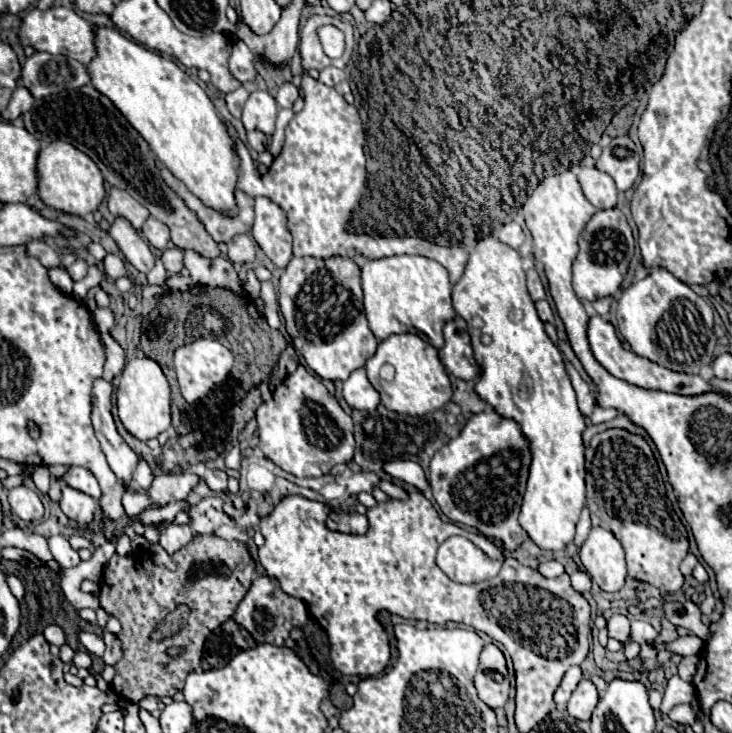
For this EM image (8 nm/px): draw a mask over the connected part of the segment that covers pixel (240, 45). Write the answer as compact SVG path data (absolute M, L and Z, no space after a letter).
M238 38L234 40L228 66L230 66L230 74L236 80L240 80L242 84L248 82L248 80L254 80L254 74L256 74L256 70L254 70L254 56L252 56L250 48Z

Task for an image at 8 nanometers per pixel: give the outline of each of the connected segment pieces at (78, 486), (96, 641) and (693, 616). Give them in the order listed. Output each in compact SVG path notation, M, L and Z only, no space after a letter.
M68 468L62 476L62 482L66 482L68 486L74 488L74 490L80 490L92 498L100 498L100 486L96 484L96 478L86 470L86 468Z
M80 632L80 642L86 646L88 652L92 652L92 654L98 657L102 657L102 654L104 654L104 642L102 642L102 638L98 638L96 634Z
M686 600L684 604L682 602L666 602L664 614L670 622L674 622L676 626L684 626L684 628L692 630L704 642L712 636L710 626L704 626L702 620L700 620L700 616L702 616L700 608L692 600Z

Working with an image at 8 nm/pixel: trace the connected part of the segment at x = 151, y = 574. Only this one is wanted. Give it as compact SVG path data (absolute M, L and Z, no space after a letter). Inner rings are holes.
M196 536L192 542L172 554L176 564L174 570L156 566L150 554L130 554L114 558L104 568L100 582L100 606L114 618L120 620L124 658L114 666L116 676L112 688L118 696L140 702L144 696L174 696L184 688L184 678L190 670L200 670L200 656L208 634L222 622L232 618L236 606L246 596L252 578L256 574L256 562L244 542L224 540L218 536ZM178 604L190 608L186 626L174 636L162 642L150 640L156 624L172 612ZM168 648L182 648L180 656L170 658Z

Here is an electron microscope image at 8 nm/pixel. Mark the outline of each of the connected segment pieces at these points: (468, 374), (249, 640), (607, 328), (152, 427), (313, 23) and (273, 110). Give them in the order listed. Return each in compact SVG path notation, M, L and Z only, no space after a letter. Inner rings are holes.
M456 318L444 326L446 346L440 350L444 368L462 380L476 380L480 376L480 364L474 358L470 334L466 322Z
M228 620L226 624L222 624L218 628L218 632L210 634L206 648L204 648L204 660L208 662L208 664L204 664L206 670L224 666L238 650L246 650L256 644L254 638L246 630L242 630L242 628L238 630L238 628L240 626L234 620Z
M590 316L588 320L588 344L590 344L590 350L594 354L594 358L616 378L620 380L626 380L634 386L640 386L640 388L650 388L650 390L664 390L664 392L676 392L676 394L686 394L686 396L694 396L694 394L700 394L700 392L708 392L712 390L712 386L700 378L700 376L690 376L690 374L682 374L682 372L672 372L668 368L662 368L650 360L644 360L640 356L636 356L634 352L630 350L624 350L622 348L622 342L618 340L616 336L616 328L602 320L600 316Z
M136 358L130 360L120 376L118 390L118 416L126 430L136 436L138 440L156 438L160 432L164 432L171 426L171 389L162 368L152 358Z
M314 14L306 20L304 28L300 31L300 43L299 52L300 58L302 58L302 68L308 70L308 68L316 68L316 70L324 70L326 66L336 66L336 68L344 68L350 60L350 54L352 54L352 46L354 46L354 28L350 22L342 22L338 16L328 16L328 14ZM322 24L334 24L338 26L340 30L344 30L346 34L346 52L342 58L338 60L332 60L324 54L322 46L320 46L320 40L318 40L318 28Z
M256 90L250 94L250 98L244 104L242 110L242 124L244 128L262 130L264 134L274 132L278 116L278 104L266 90Z

